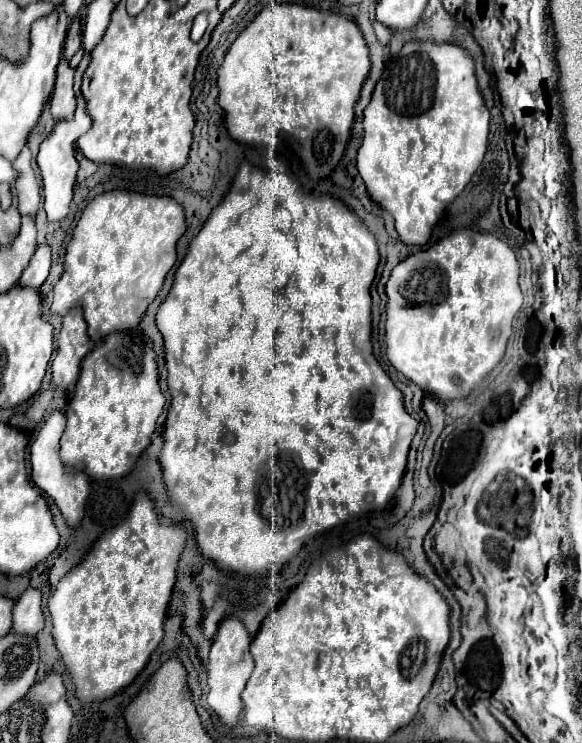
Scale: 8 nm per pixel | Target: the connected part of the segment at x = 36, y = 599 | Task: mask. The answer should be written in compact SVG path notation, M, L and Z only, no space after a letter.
M27 589L13 607L13 631L19 635L37 635L45 625L41 611L41 591Z

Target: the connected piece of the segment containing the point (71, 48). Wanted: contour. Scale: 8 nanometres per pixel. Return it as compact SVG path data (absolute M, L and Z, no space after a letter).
M75 17L69 25L69 31L67 31L67 41L65 41L65 55L67 59L73 57L73 53L81 47L81 27L83 27L83 19L81 17Z

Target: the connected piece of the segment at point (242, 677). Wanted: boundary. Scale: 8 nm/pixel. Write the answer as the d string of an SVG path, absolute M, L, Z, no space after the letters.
M227 617L221 621L217 635L213 639L213 645L211 645L209 665L207 665L207 681L209 681L207 703L227 727L233 727L237 723L237 717L239 717L241 707L243 707L239 695L245 689L245 683L253 671L249 643L251 643L251 637L249 637L245 625L237 617Z

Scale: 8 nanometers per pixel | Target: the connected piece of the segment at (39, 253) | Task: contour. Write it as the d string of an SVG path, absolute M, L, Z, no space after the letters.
M39 245L35 255L31 257L27 269L23 271L23 275L19 279L19 285L39 289L49 275L49 267L51 267L51 251L49 251L47 245Z

